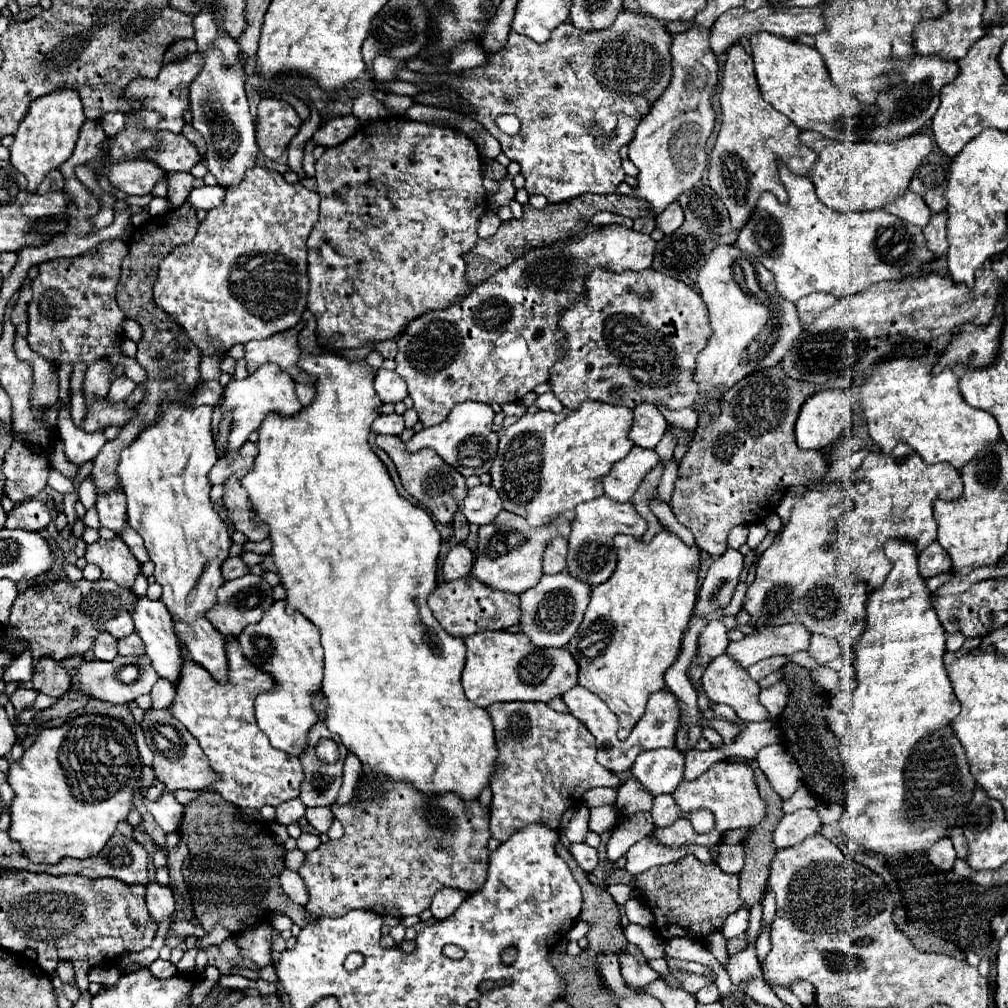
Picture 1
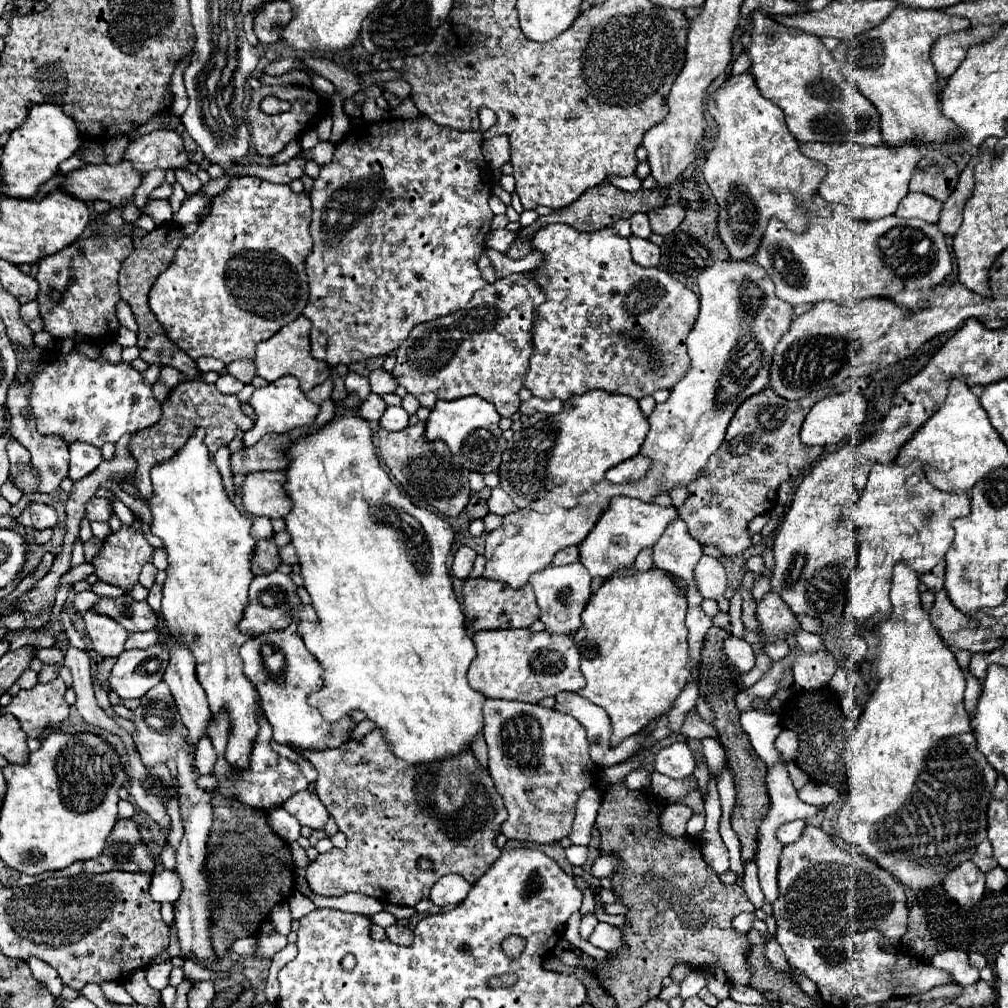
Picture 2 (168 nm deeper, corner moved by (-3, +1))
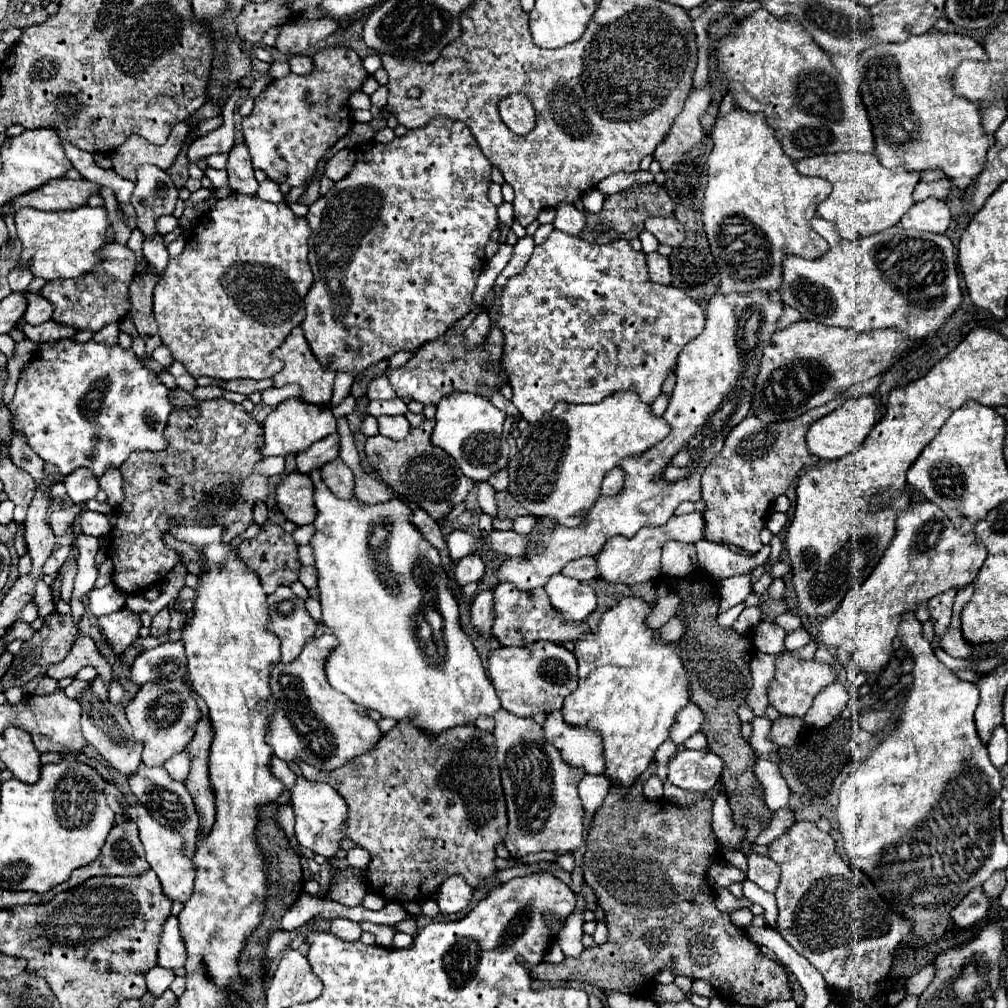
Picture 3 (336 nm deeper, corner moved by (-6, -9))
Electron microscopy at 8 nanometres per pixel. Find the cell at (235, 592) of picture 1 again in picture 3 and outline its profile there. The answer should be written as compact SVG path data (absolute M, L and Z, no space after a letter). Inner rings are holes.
M280 586L274 594L268 596L268 608L276 608L278 616L280 616L280 618L286 618L286 628L278 628L278 632L282 630L282 638L280 638L280 640L282 640L282 662L284 662L284 664L294 662L294 660L298 658L298 654L302 652L306 640L314 636L318 624L316 624L316 622L310 618L310 614L306 612L304 600L298 598L288 586Z

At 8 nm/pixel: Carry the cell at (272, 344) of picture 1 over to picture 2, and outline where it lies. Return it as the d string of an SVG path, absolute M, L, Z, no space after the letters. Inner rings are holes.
M299 316L295 322L283 326L283 330L279 330L273 338L261 342L257 346L257 356L255 356L255 366L257 366L257 374L261 378L265 378L267 382L277 380L285 374L291 374L299 380L301 390L307 392L313 386L325 382L329 378L329 368L325 362L315 360L311 356L311 342L309 342L309 332L311 332L311 322L305 316Z

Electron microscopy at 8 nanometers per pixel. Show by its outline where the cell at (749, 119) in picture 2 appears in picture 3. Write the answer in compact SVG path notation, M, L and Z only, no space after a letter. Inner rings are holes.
M732 110L716 120L712 130L714 148L708 156L708 186L702 198L702 222L710 242L710 250L718 268L718 292L750 294L760 290L774 296L782 288L782 260L786 256L802 256L816 260L826 254L826 240L810 228L810 220L816 216L816 208L824 202L832 184L824 178L810 178L798 174L794 162L782 152L780 142L764 120L764 114L746 114Z

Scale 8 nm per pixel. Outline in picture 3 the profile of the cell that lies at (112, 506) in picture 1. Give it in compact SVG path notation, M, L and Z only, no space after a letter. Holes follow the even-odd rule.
M82 512L80 516L80 530L88 536L108 536L110 534L110 522L104 514L98 514L98 512Z

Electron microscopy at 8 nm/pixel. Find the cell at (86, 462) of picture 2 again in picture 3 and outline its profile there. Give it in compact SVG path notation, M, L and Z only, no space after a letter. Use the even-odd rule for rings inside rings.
M78 468L70 476L66 476L64 486L68 496L76 504L96 498L96 492L98 492L98 480L94 480L94 474L88 468Z

